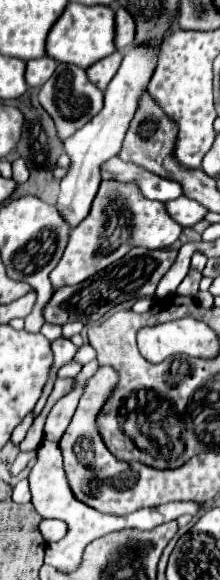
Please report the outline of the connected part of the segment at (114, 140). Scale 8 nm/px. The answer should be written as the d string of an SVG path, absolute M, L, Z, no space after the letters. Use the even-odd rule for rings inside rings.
M156 42L132 44L124 52L120 70L116 72L116 76L112 78L112 82L108 84L108 88L104 92L104 108L100 110L100 114L96 114L76 134L72 134L70 138L64 140L64 148L66 148L66 154L72 158L72 164L70 164L68 174L60 182L60 196L58 196L56 206L58 206L64 222L68 222L70 230L74 230L90 212L90 204L100 186L100 166L108 158L116 156L122 148L122 140L130 126L132 114L136 114L136 106L140 106L140 98L146 92L148 82L156 70L160 46L162 46L162 42L160 44L156 44Z

